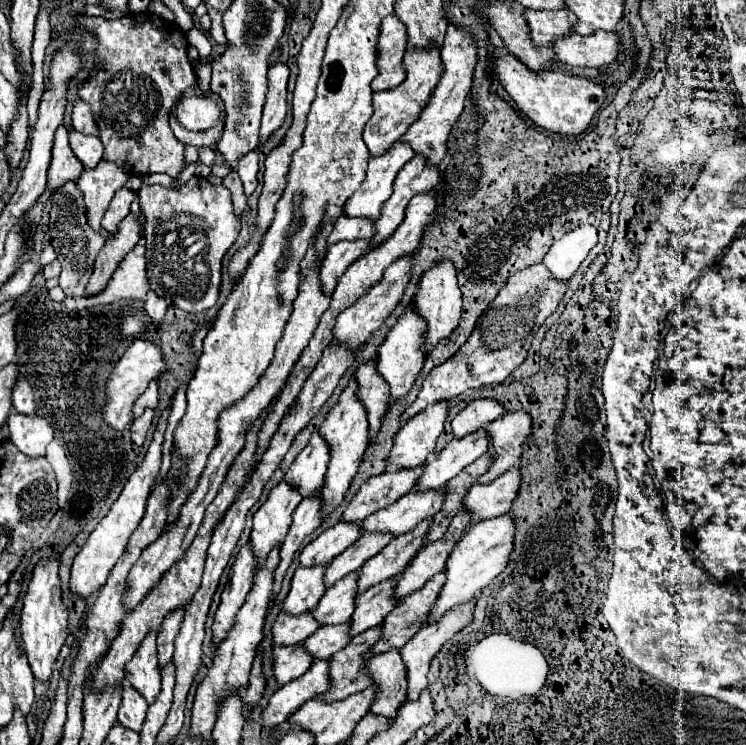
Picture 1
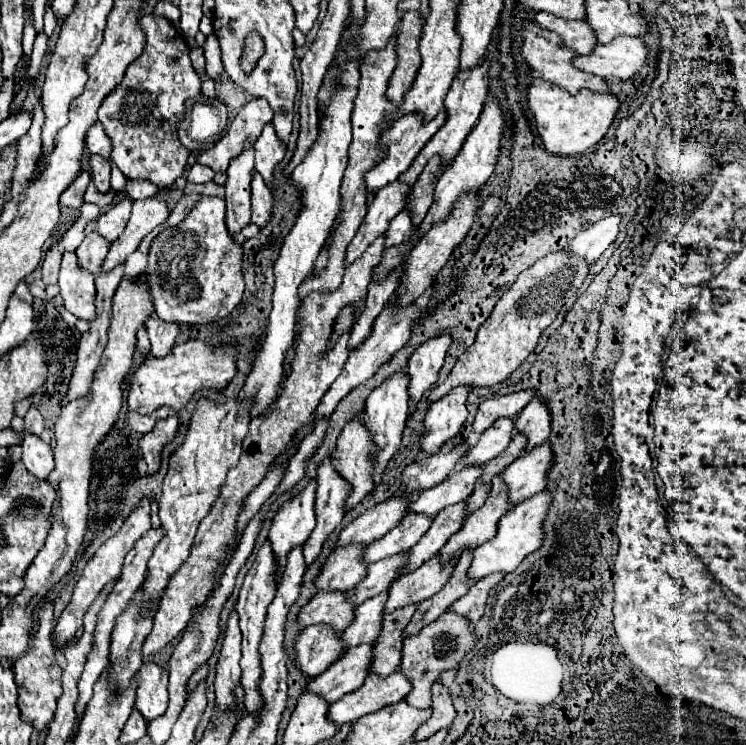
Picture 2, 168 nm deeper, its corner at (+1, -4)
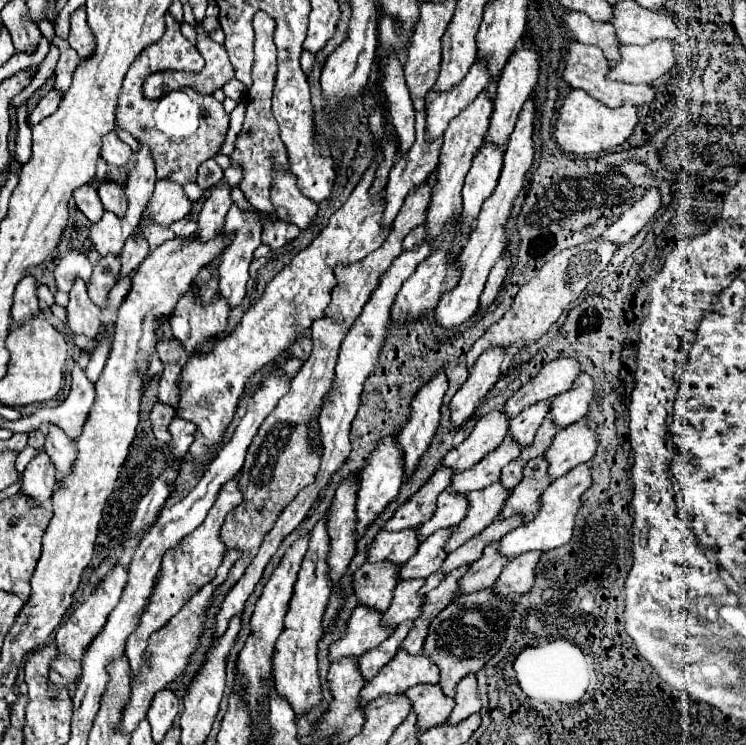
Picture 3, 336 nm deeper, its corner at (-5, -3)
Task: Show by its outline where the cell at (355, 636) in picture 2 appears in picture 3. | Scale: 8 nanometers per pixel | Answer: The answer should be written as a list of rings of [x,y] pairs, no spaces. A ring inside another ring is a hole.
[[[411,579],[411,581],[397,583],[391,605],[381,615],[383,627],[397,627],[399,623],[407,619],[415,619],[415,613],[419,613],[419,601],[423,601],[423,597],[419,597],[417,591],[419,587],[423,587],[423,583],[425,583],[423,579]]]

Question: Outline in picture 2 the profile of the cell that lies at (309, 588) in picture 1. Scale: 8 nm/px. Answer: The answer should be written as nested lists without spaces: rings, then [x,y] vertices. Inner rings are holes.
[[[365,544],[337,548],[317,578],[317,590],[353,590],[367,570],[365,562],[361,562],[361,550],[365,550]]]

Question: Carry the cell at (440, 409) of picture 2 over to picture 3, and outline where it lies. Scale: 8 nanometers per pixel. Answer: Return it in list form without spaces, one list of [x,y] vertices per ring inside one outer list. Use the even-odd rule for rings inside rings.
[[[489,349],[477,359],[469,379],[461,385],[461,389],[453,395],[449,403],[449,411],[451,411],[449,421],[453,427],[461,427],[477,411],[479,401],[489,393],[489,389],[499,379],[499,367],[505,355],[507,351],[503,349]]]

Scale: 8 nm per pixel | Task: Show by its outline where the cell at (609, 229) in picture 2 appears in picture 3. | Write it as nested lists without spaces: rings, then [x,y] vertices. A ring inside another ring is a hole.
[[[657,189],[647,191],[647,195],[641,201],[637,201],[631,209],[627,209],[597,239],[599,241],[611,241],[615,245],[625,245],[633,235],[637,235],[649,223],[649,219],[659,209],[659,201],[661,201],[661,197],[659,197],[659,191]]]

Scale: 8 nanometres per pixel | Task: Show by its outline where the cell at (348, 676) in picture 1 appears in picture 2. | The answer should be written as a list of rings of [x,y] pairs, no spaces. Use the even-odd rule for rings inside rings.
[[[409,604],[397,608],[383,618],[383,630],[373,646],[373,664],[371,672],[379,676],[389,676],[401,664],[401,646],[403,646],[403,630],[413,618],[413,610],[417,604]]]

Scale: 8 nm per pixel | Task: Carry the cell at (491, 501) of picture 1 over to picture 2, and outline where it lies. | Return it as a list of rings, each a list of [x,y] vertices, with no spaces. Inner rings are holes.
[[[549,442],[527,450],[521,458],[509,464],[501,476],[509,488],[511,502],[519,504],[521,500],[543,492],[547,488],[549,466],[553,466],[553,450]]]

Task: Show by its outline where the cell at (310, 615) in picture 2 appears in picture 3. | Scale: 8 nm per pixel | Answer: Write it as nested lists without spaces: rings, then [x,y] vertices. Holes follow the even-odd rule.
[[[361,565],[353,573],[353,591],[357,601],[379,613],[387,609],[387,601],[391,601],[391,589],[397,585],[395,569],[399,569],[399,565]]]

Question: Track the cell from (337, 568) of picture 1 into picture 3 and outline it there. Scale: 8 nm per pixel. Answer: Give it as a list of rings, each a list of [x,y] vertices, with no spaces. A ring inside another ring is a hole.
[[[443,491],[437,497],[437,509],[435,509],[433,517],[415,529],[417,531],[417,539],[425,541],[431,533],[457,525],[463,519],[465,509],[467,509],[465,495],[455,495],[455,493]]]

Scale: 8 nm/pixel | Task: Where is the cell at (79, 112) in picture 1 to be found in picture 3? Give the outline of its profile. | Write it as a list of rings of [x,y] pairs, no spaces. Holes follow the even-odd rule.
[[[115,131],[107,133],[103,137],[103,147],[101,147],[101,157],[109,163],[109,165],[117,165],[123,167],[127,163],[131,155],[131,147],[127,143],[123,143]]]

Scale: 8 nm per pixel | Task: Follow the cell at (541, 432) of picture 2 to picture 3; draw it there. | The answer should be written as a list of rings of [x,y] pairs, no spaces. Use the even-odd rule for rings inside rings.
[[[581,373],[571,389],[559,393],[553,401],[551,401],[551,409],[549,409],[549,419],[559,427],[567,427],[579,419],[585,417],[587,413],[587,405],[593,399],[593,381],[587,373]]]

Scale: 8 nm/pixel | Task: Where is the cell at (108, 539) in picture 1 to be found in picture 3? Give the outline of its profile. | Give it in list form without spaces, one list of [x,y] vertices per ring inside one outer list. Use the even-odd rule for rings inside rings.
[[[117,563],[117,565],[105,575],[105,579],[99,583],[99,587],[91,593],[91,597],[89,597],[83,605],[79,605],[79,607],[69,615],[69,619],[67,619],[65,625],[61,625],[61,627],[57,629],[55,643],[57,643],[59,653],[57,653],[57,657],[53,659],[53,663],[51,663],[51,673],[49,673],[51,683],[67,687],[71,681],[77,681],[77,679],[79,679],[81,657],[83,657],[87,645],[93,641],[93,637],[103,629],[103,625],[105,625],[105,621],[107,621],[107,615],[109,615],[109,613],[115,609],[115,605],[119,603],[119,597],[121,597],[125,585],[127,585],[127,575],[129,575],[129,573],[127,573],[127,567],[123,567],[123,565]]]

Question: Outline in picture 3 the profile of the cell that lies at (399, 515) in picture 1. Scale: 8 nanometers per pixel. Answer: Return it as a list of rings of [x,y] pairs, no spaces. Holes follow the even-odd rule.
[[[505,437],[505,441],[495,451],[487,453],[477,465],[473,465],[471,469],[465,469],[461,473],[455,473],[453,481],[449,485],[449,491],[463,495],[469,491],[489,487],[491,483],[495,483],[499,479],[503,465],[513,461],[519,455],[519,451],[521,451],[521,447],[511,443],[511,437]]]

